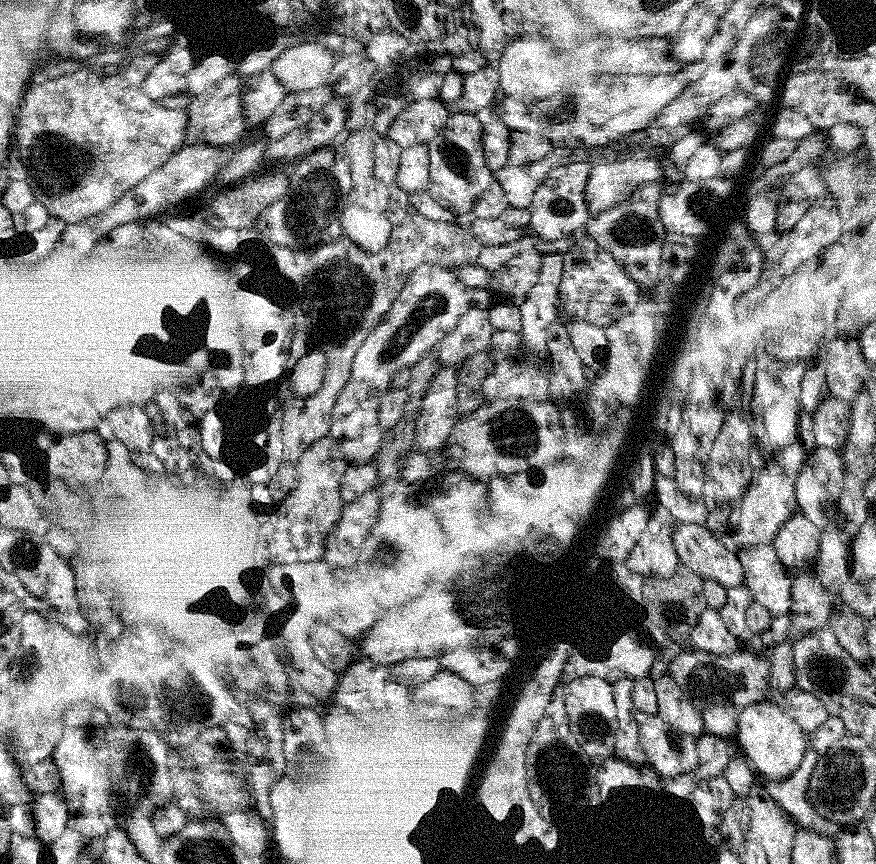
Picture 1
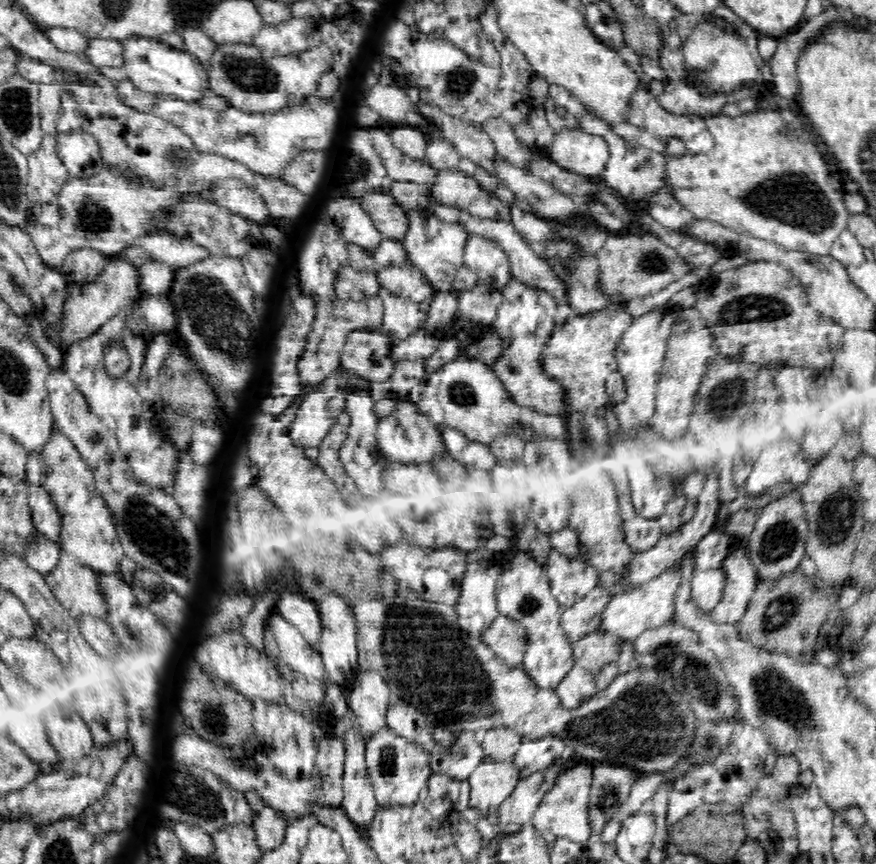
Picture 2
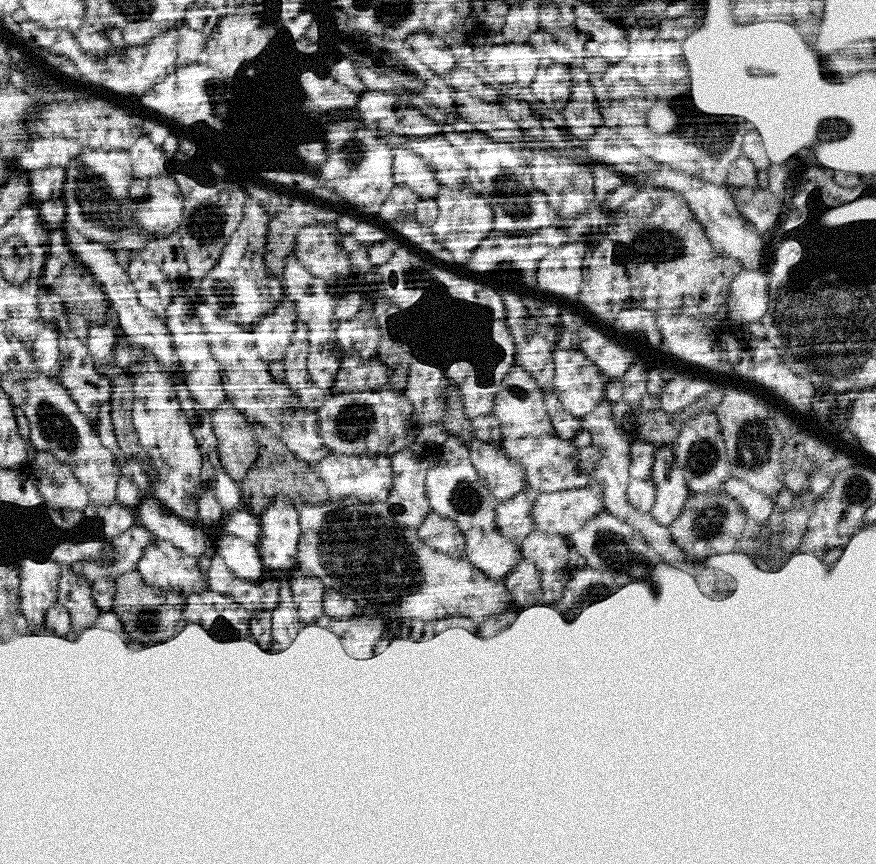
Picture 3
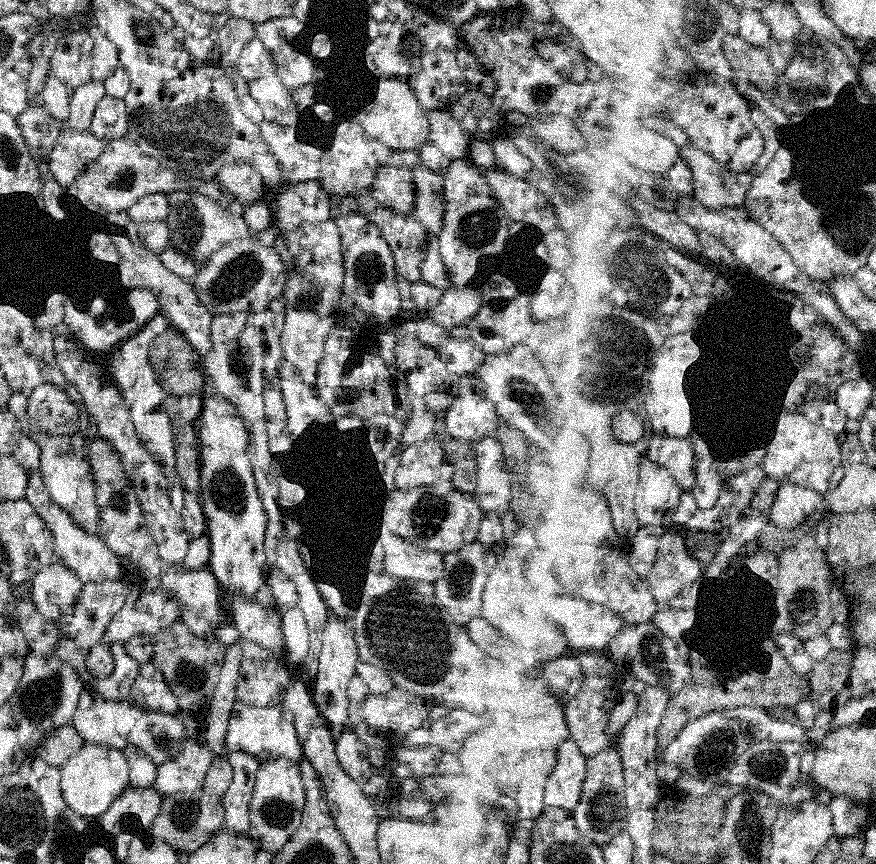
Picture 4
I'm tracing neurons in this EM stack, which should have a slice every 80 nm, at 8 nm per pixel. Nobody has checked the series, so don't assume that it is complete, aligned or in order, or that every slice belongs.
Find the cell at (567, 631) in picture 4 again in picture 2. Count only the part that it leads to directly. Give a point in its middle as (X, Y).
(631, 614)

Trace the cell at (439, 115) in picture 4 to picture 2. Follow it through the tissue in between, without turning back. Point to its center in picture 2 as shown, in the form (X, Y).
(398, 167)

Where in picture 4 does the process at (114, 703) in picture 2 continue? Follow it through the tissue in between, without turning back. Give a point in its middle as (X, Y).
(11, 670)

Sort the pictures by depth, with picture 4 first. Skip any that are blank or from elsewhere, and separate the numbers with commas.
4, 1, 3, 2

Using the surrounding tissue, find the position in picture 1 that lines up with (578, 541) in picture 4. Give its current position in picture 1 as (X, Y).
(322, 505)

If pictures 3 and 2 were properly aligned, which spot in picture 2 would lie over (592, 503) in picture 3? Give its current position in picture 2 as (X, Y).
(652, 607)

